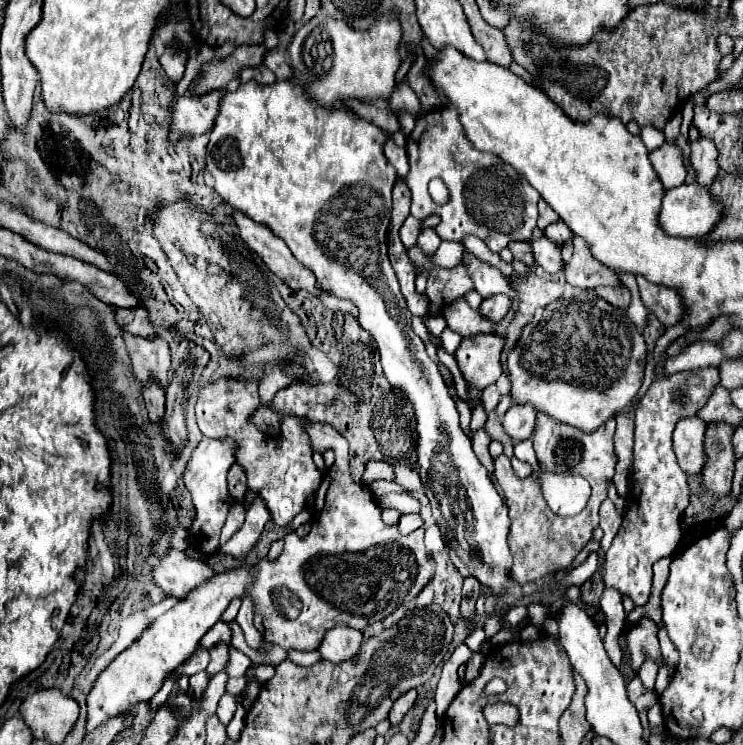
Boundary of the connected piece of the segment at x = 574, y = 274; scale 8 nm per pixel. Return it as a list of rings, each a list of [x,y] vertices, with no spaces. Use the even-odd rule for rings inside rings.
[[[573,237],[573,243],[575,243],[573,259],[563,269],[567,283],[581,289],[595,289],[599,285],[611,285],[611,287],[623,285],[611,269],[599,265],[599,261],[591,257],[591,251],[587,249],[587,245],[583,245],[583,241],[579,241],[579,237]]]

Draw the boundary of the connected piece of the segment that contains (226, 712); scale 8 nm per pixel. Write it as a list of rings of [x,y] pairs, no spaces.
[[[225,693],[225,695],[221,697],[221,701],[225,701],[225,703],[219,703],[219,707],[217,707],[217,717],[219,717],[219,721],[221,721],[223,725],[227,725],[227,723],[233,719],[235,711],[237,711],[237,705],[231,703],[231,701],[235,701],[235,697],[229,695],[229,693]]]

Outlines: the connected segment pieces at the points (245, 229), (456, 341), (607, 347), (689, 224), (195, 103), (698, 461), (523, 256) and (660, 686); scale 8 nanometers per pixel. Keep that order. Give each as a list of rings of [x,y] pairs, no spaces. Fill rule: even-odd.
[[[233,211],[233,219],[239,227],[241,239],[265,261],[265,265],[279,279],[283,279],[291,289],[305,289],[315,297],[321,295],[323,289],[317,285],[315,275],[291,255],[287,245],[271,229],[251,221],[247,215],[241,215],[239,211]]]
[[[446,328],[440,335],[439,339],[442,342],[443,348],[449,354],[454,355],[463,337],[460,336],[458,333],[450,330],[449,328]]]
[[[595,297],[593,301],[567,301],[567,311],[557,311],[557,323],[531,323],[525,327],[521,341],[509,353],[507,367],[511,379],[511,397],[515,403],[531,403],[535,409],[573,425],[585,433],[601,427],[609,417],[629,407],[643,383],[647,365],[647,345],[643,333],[627,319],[627,315]]]
[[[699,183],[669,189],[663,197],[663,207],[659,213],[661,229],[673,237],[705,237],[707,233],[711,233],[719,225],[721,219],[723,219],[721,201],[715,199],[709,193],[709,189],[701,187]]]
[[[209,91],[199,97],[183,95],[177,99],[173,107],[173,127],[171,127],[171,141],[181,135],[199,137],[201,133],[207,133],[215,117],[219,113],[219,101],[221,91]]]
[[[699,417],[683,419],[675,427],[673,447],[675,447],[679,467],[687,475],[699,475],[705,469],[707,463],[705,431],[707,431],[707,423]]]
[[[513,241],[513,243],[509,243],[509,249],[511,249],[513,257],[523,261],[525,265],[533,265],[535,263],[535,259],[531,255],[531,245],[527,241]]]
[[[664,664],[658,671],[657,678],[655,681],[655,691],[661,694],[669,685],[672,675],[673,675],[673,668],[667,664]],[[671,672],[671,673],[670,673]]]

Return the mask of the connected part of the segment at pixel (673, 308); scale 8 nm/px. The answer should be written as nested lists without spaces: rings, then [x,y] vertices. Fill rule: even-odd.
[[[637,277],[637,285],[643,305],[657,315],[665,329],[679,323],[679,319],[683,317],[683,303],[675,291],[651,285],[649,281],[641,281],[641,277]]]

